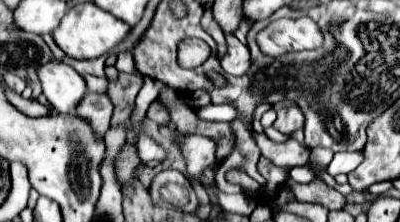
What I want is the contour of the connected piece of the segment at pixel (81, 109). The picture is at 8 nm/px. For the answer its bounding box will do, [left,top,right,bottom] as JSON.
[75,92,113,136]

